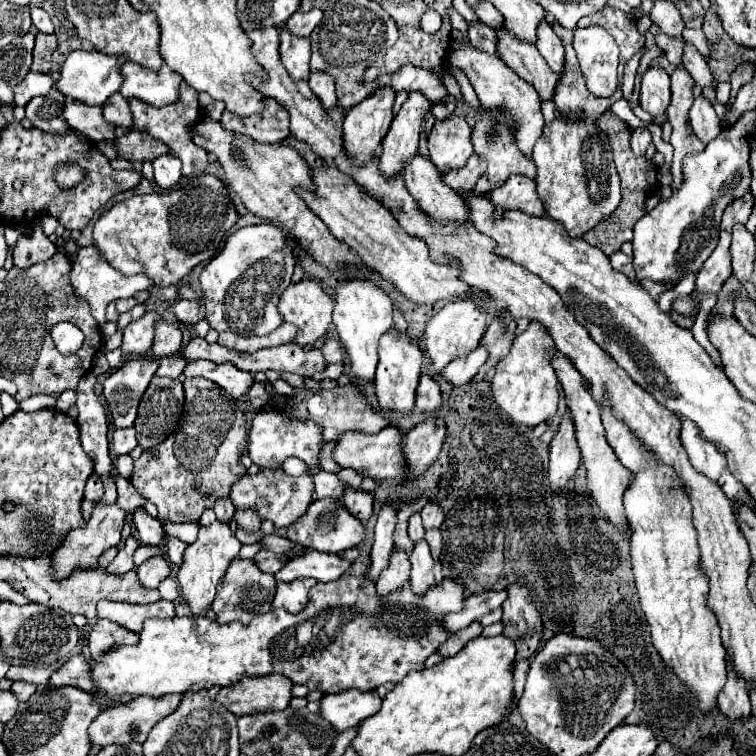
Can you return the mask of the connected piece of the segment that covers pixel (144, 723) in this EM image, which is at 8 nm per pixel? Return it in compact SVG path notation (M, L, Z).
M172 694L168 698L136 698L126 704L108 706L108 710L102 710L98 718L90 724L88 736L92 746L108 746L108 744L130 744L130 742L144 742L148 738L148 732L152 726L168 716L180 702L182 694Z

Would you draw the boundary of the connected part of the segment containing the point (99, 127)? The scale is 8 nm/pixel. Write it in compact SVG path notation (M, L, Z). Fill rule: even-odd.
M66 100L64 118L72 130L84 134L92 142L114 140L114 126L104 120L100 106L84 106L82 102Z

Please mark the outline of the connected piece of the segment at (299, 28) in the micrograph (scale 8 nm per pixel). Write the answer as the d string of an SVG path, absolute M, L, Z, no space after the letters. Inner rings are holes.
M310 10L310 12L294 12L292 18L282 26L284 30L288 30L290 34L294 36L300 36L300 38L308 38L310 32L318 26L318 22L322 20L322 10Z

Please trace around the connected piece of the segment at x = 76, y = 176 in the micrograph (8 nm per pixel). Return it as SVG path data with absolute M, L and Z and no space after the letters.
M66 162L66 164L58 164L56 166L56 174L54 174L54 180L60 188L64 190L70 190L74 186L78 186L82 180L84 180L84 170L74 164L74 162Z

